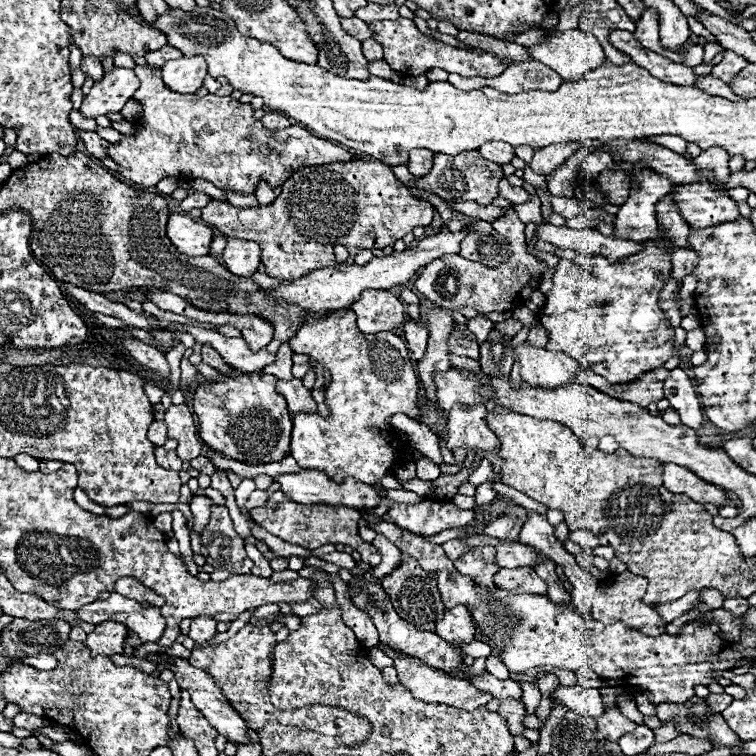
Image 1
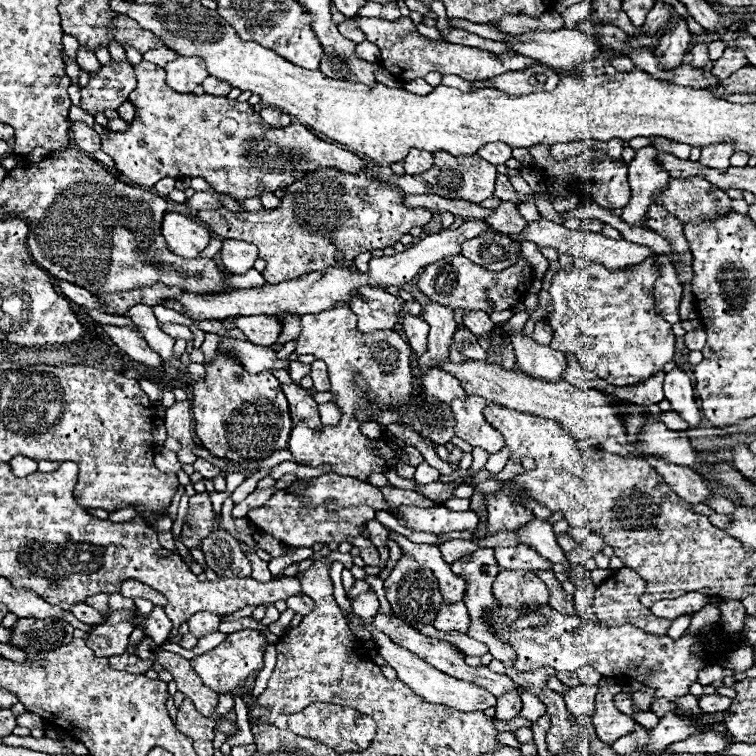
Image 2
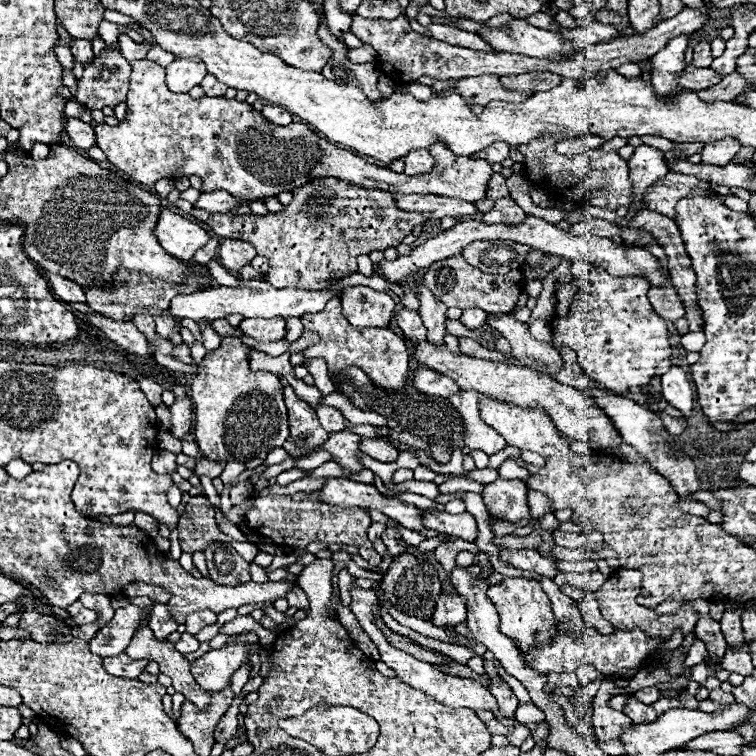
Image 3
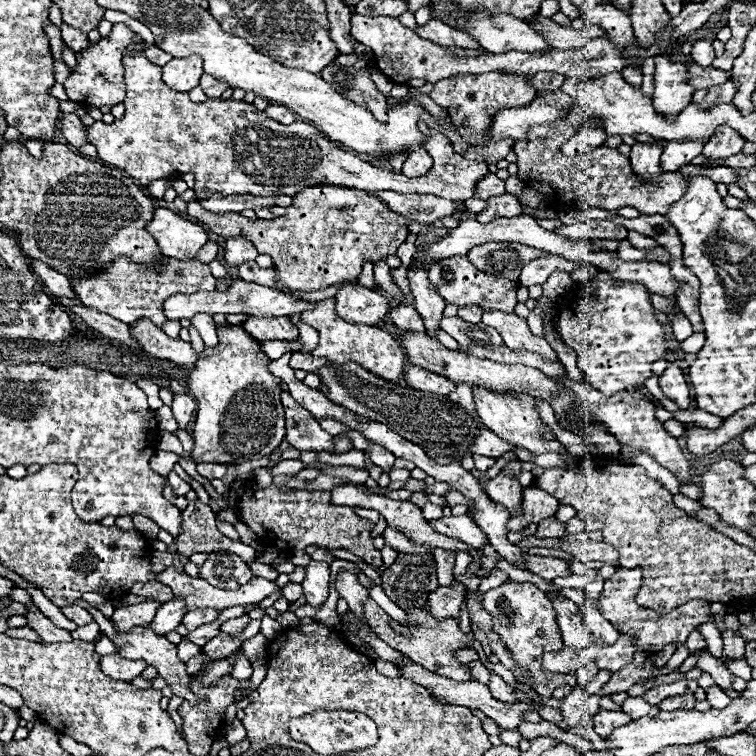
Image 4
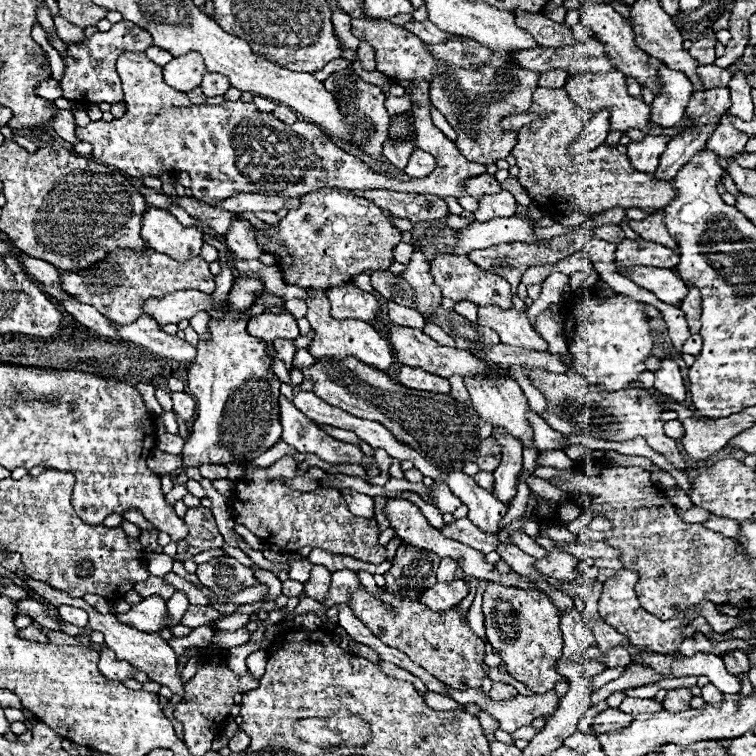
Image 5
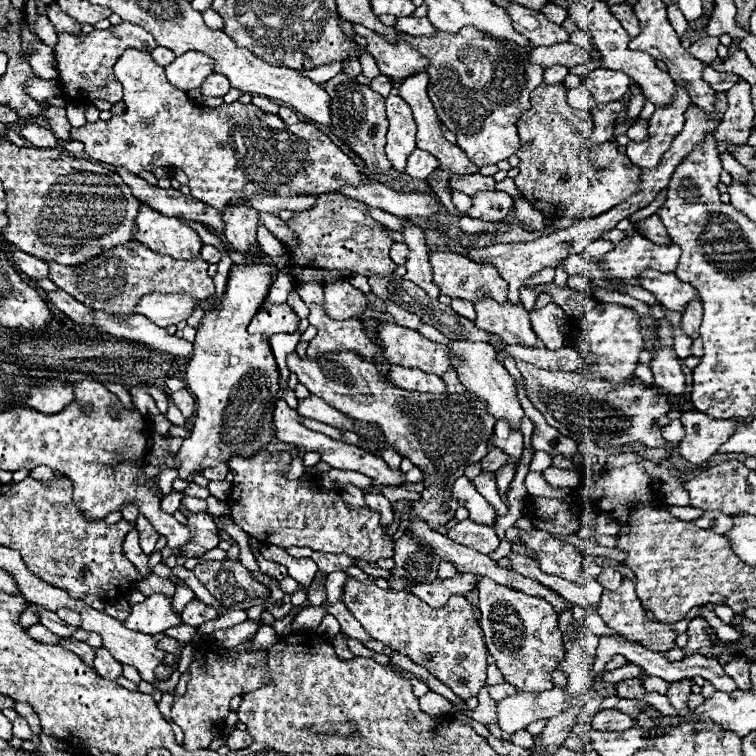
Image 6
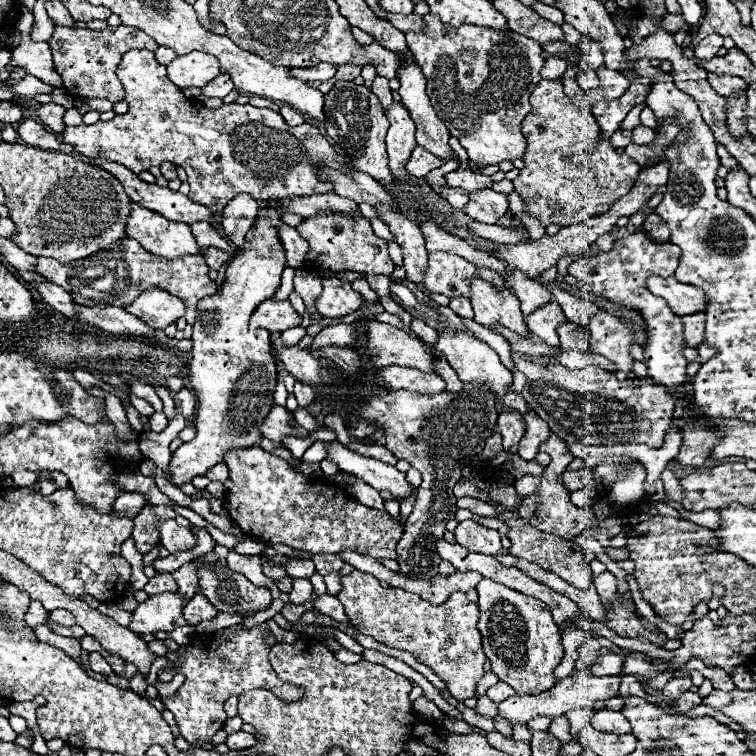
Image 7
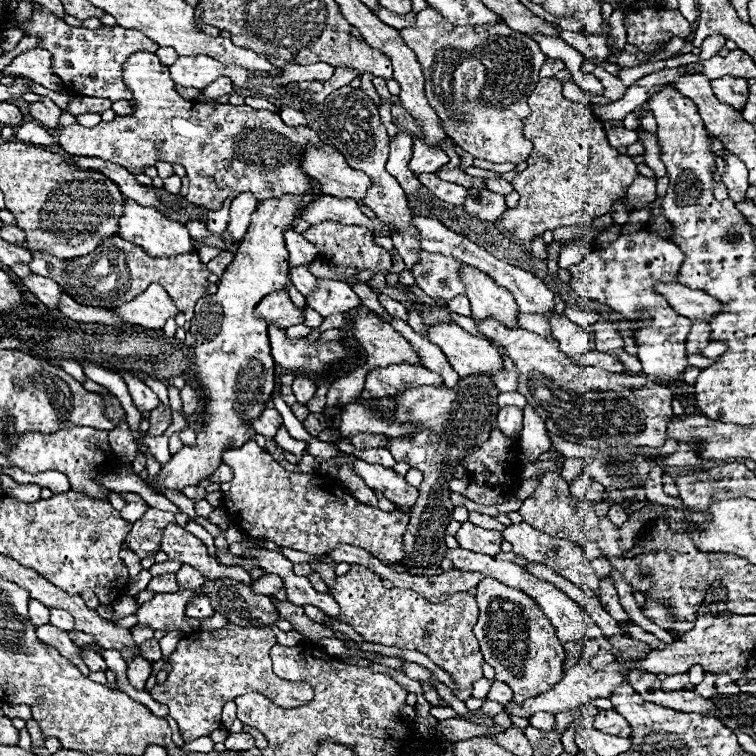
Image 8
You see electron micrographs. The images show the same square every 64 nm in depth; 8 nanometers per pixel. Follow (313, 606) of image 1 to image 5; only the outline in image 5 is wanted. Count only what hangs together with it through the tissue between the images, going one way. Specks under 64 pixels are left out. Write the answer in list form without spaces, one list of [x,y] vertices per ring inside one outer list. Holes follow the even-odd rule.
[[[286,580],[282,582],[282,594],[288,596],[288,598],[294,598],[294,596],[300,596],[304,592],[304,586],[296,580]]]

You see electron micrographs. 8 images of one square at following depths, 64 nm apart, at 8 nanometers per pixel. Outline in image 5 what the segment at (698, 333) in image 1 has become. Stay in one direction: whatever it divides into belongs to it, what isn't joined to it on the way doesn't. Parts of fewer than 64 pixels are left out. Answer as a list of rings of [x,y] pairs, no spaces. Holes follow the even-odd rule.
[[[692,334],[692,336],[684,342],[684,346],[682,346],[682,352],[684,352],[684,354],[692,354],[692,356],[698,356],[700,350],[702,350],[702,336],[700,336],[700,334]]]

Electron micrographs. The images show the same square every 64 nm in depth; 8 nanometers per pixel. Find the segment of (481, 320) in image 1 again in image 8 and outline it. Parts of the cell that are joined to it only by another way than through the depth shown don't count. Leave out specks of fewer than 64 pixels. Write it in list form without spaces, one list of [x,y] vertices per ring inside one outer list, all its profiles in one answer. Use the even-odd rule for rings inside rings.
[[[456,296],[452,300],[448,300],[448,308],[456,314],[462,314],[462,316],[470,316],[472,310],[470,310],[470,302],[466,296]]]

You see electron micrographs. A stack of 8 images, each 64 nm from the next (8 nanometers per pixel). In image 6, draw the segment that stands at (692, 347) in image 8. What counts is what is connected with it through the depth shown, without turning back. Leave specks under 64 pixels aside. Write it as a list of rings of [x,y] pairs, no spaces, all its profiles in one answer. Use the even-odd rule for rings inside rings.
[[[696,296],[692,298],[690,306],[686,306],[686,310],[682,312],[682,330],[690,338],[698,338],[700,324],[702,324],[702,300]]]

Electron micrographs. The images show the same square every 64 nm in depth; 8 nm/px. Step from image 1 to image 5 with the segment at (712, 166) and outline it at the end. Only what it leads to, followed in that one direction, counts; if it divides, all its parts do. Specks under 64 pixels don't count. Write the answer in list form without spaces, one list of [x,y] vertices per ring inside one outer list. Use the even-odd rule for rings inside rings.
[[[724,118],[716,126],[716,130],[710,134],[710,138],[706,142],[706,150],[714,152],[722,158],[732,158],[744,150],[746,140],[748,140],[748,136],[742,134],[740,130],[736,130],[732,126],[732,122]]]

